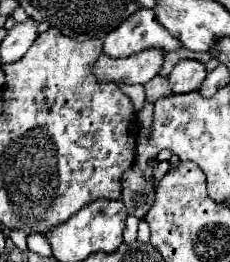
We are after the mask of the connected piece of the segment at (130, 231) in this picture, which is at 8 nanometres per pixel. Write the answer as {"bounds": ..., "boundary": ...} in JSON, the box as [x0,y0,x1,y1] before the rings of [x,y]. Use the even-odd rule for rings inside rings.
{"bounds":[124,217,138,243],"boundary":[[[128,217],[126,221],[126,229],[124,229],[124,243],[132,243],[136,241],[136,233],[138,233],[138,219],[136,217]]]}

